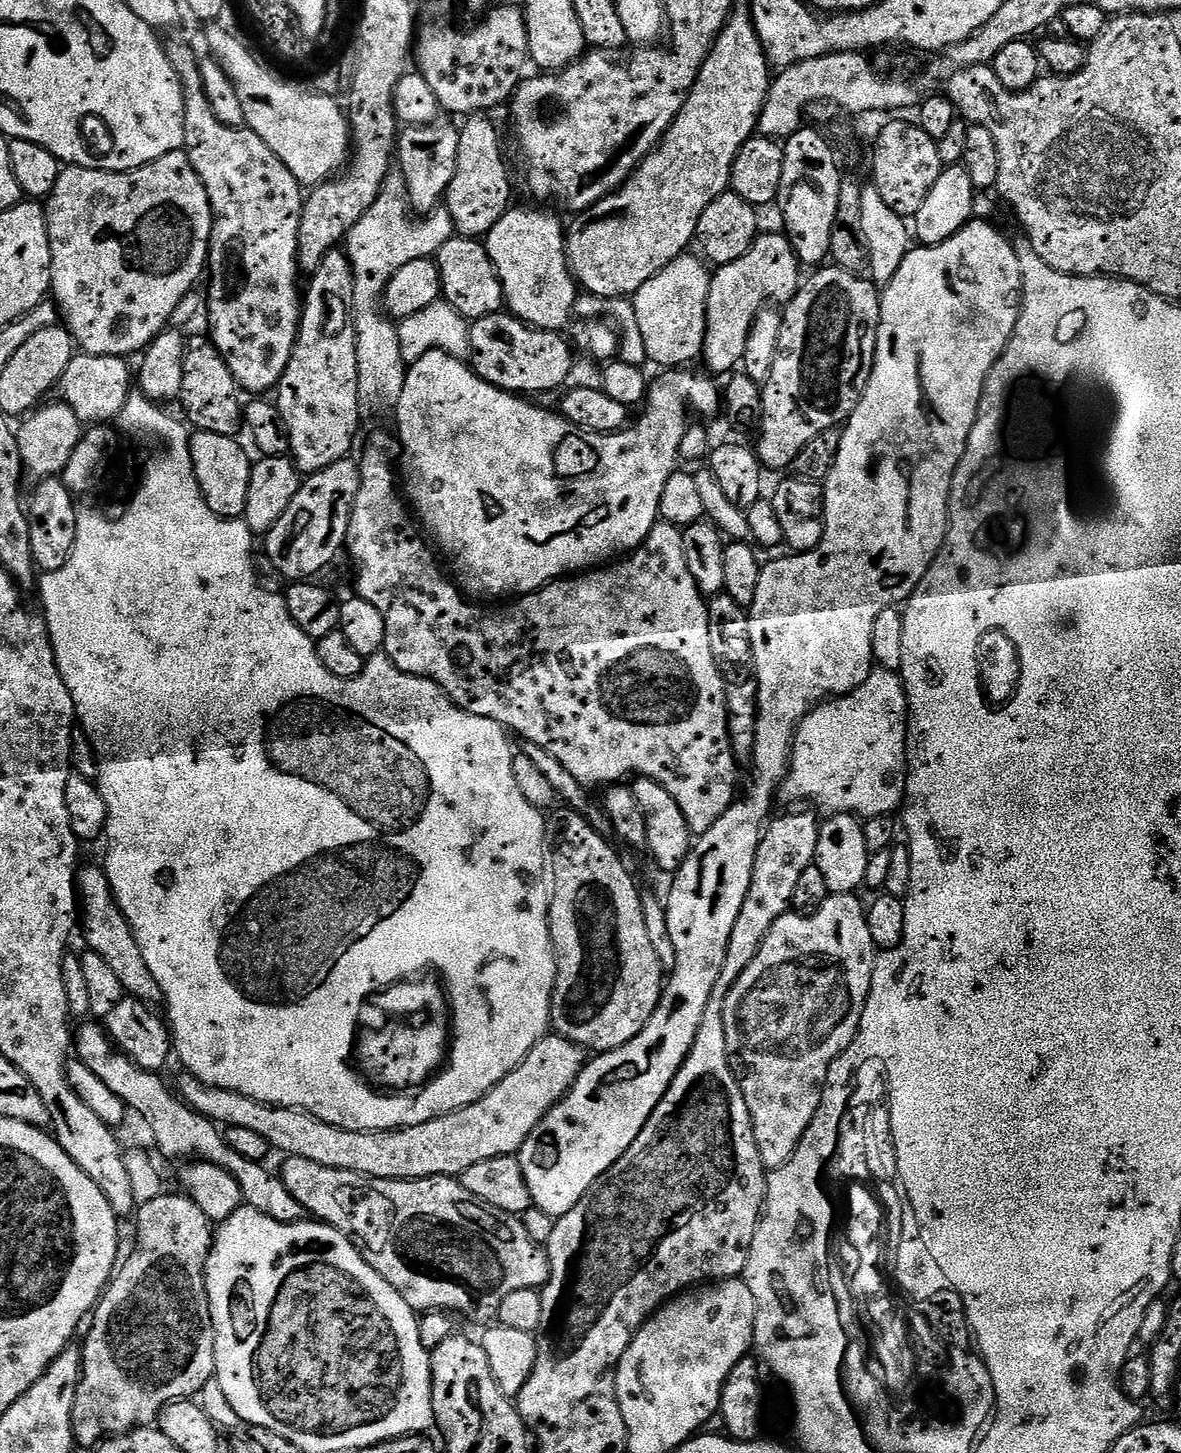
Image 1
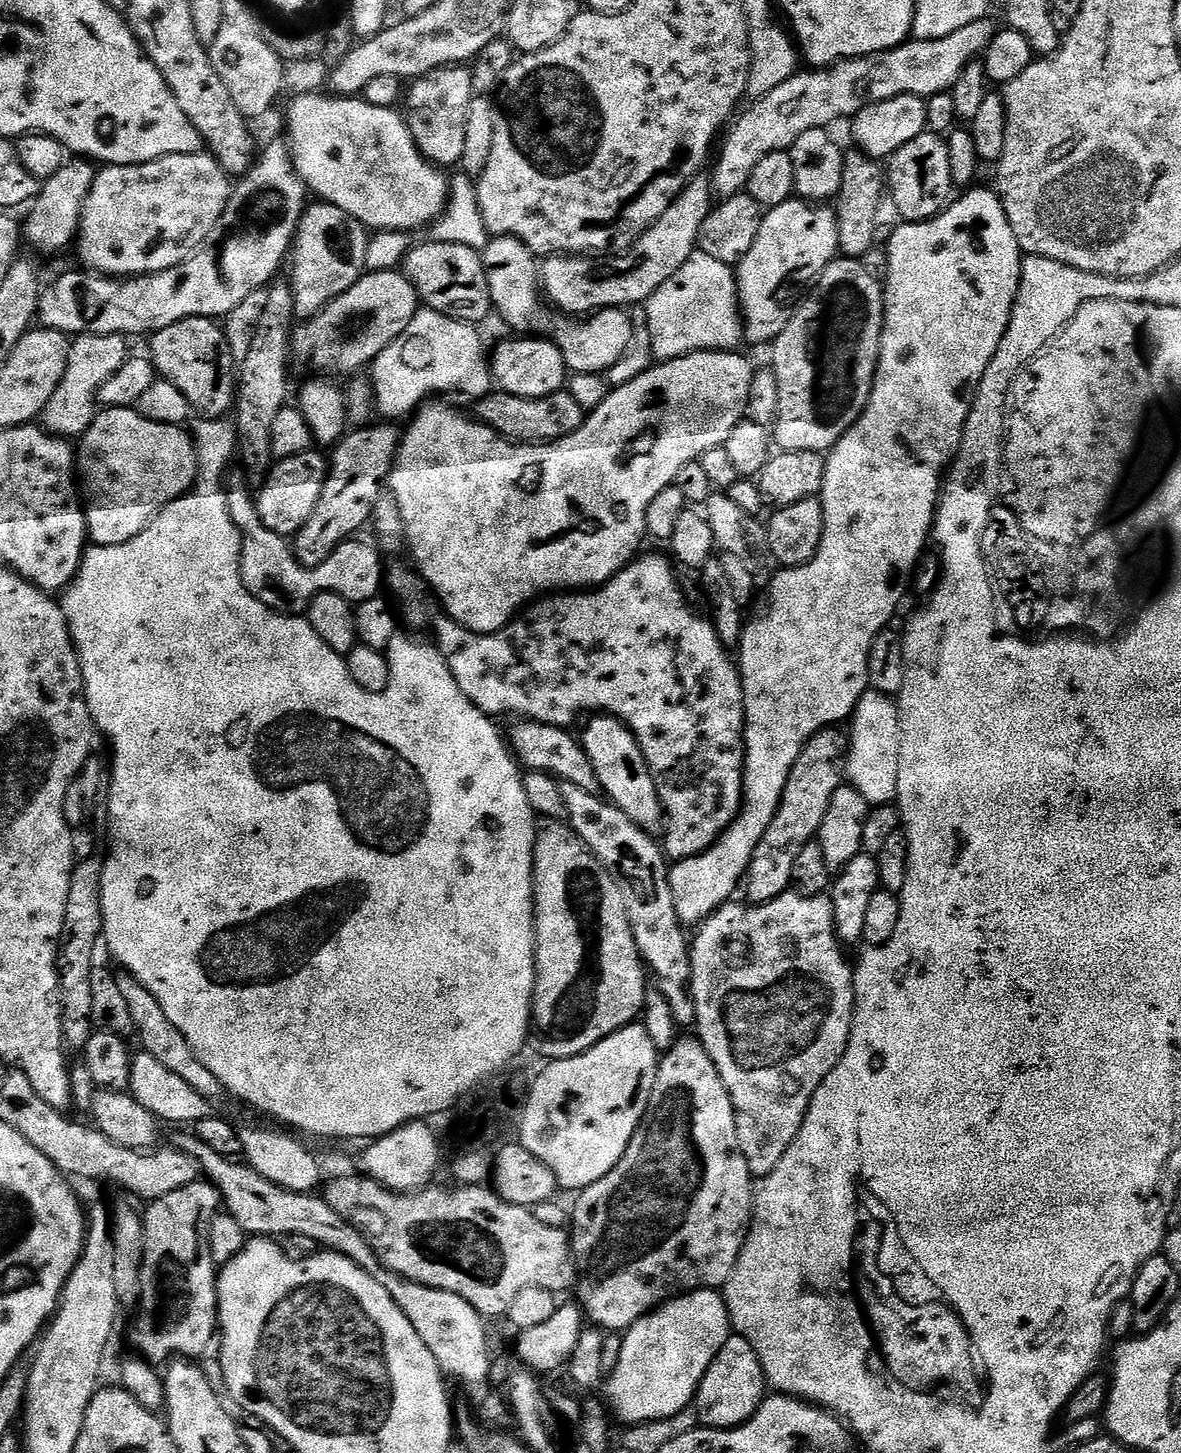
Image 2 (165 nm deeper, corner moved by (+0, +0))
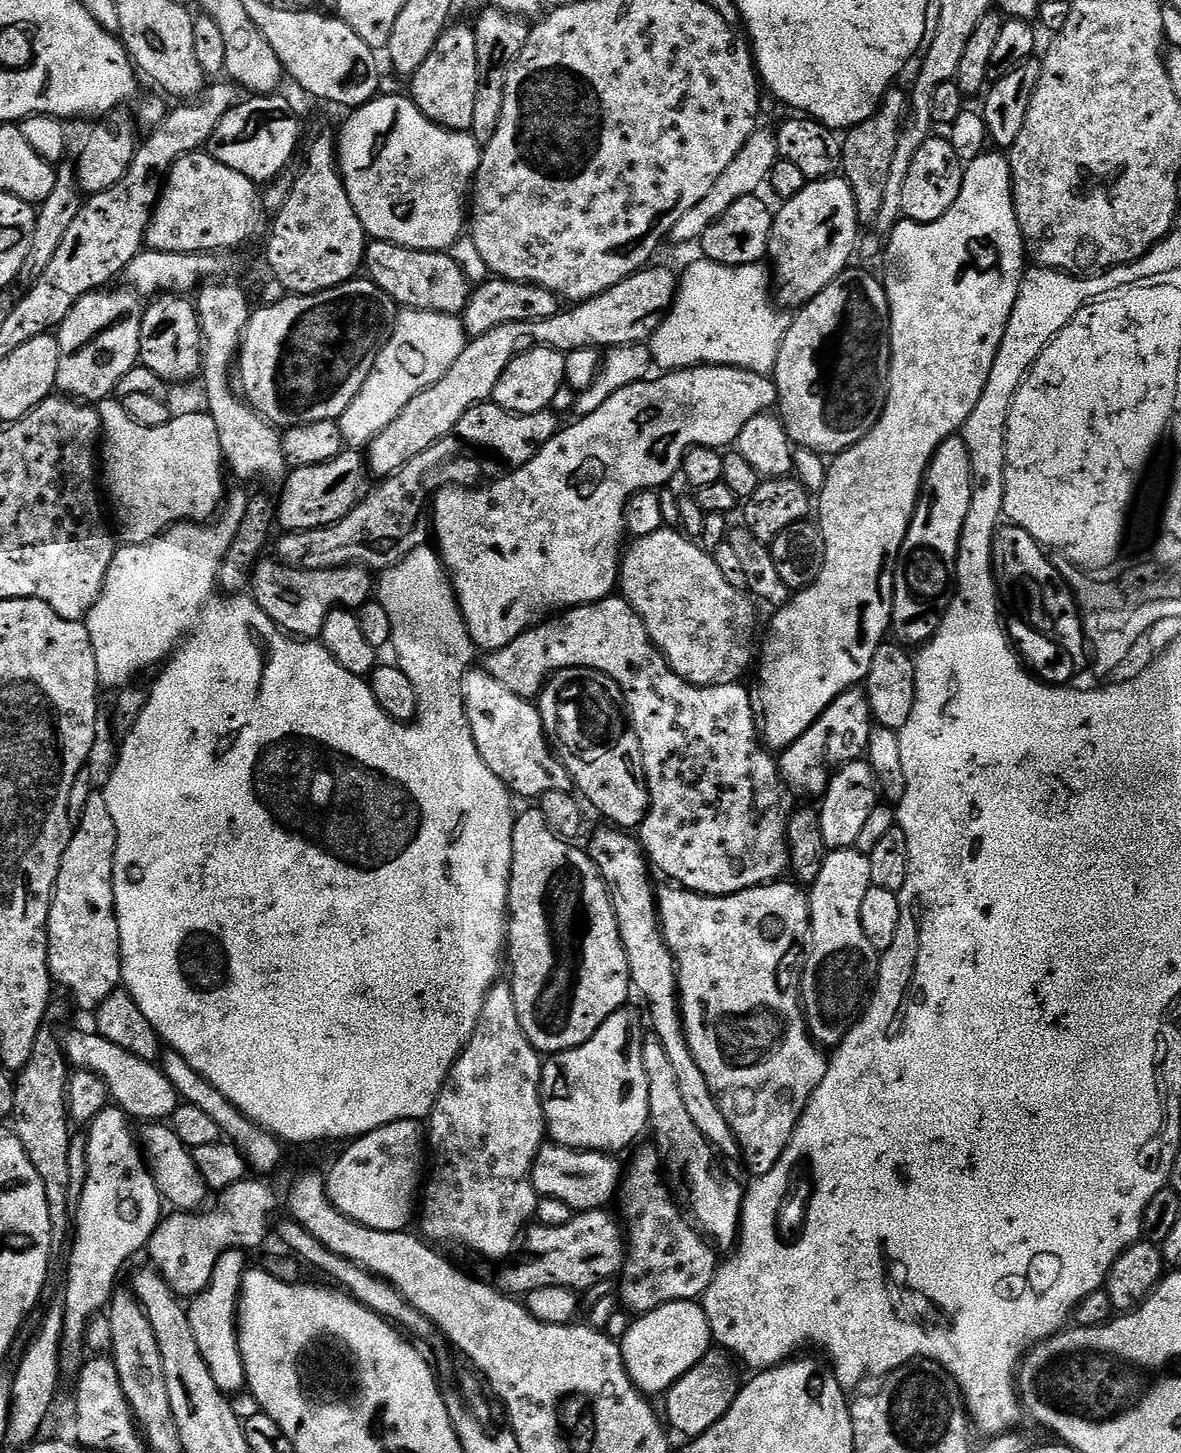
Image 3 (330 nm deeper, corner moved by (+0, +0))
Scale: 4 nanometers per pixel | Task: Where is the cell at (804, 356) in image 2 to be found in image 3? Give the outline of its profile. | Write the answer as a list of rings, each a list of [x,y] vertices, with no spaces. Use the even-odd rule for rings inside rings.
[[[845,270],[826,290],[791,317],[778,350],[774,383],[778,415],[796,448],[839,454],[854,446],[878,422],[888,401],[888,371],[892,365],[892,319],[884,285],[868,272]]]

